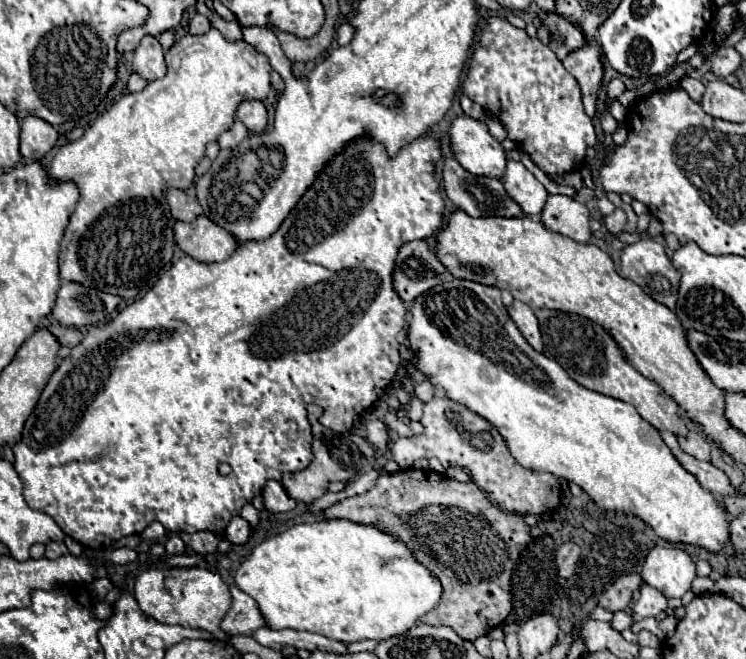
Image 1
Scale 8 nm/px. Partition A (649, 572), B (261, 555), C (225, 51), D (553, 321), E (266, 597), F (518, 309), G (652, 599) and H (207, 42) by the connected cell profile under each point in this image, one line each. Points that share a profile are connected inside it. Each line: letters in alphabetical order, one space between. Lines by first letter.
A
B E
C H
D
F
G

